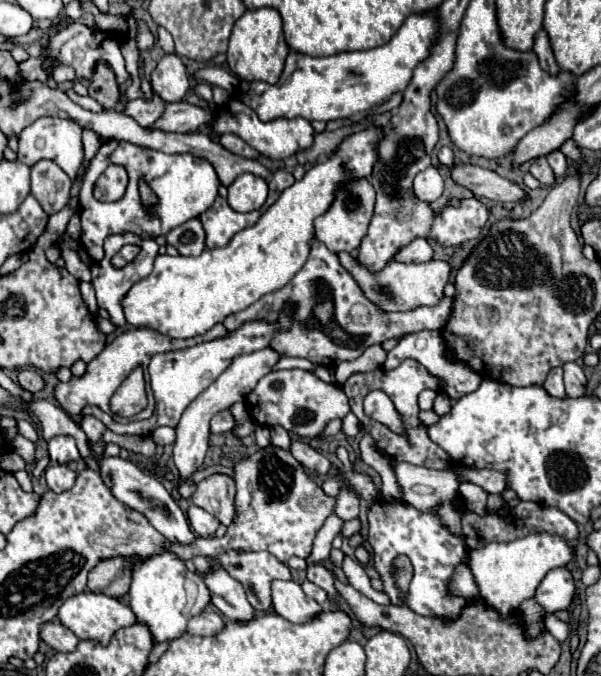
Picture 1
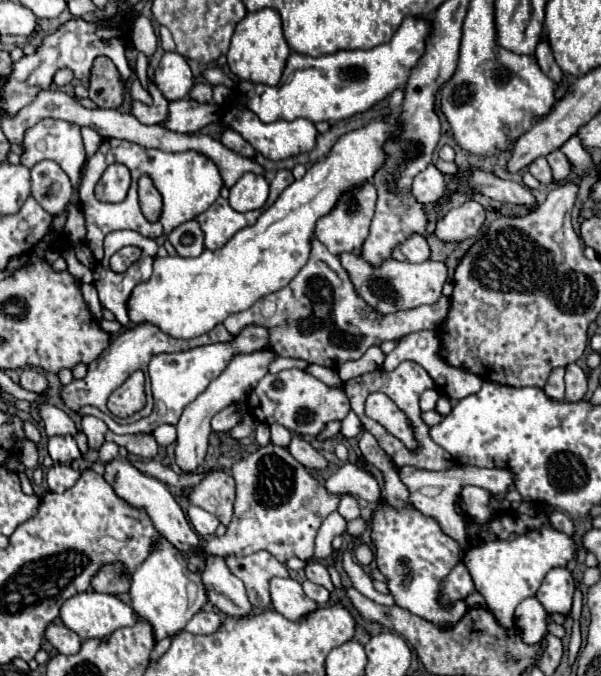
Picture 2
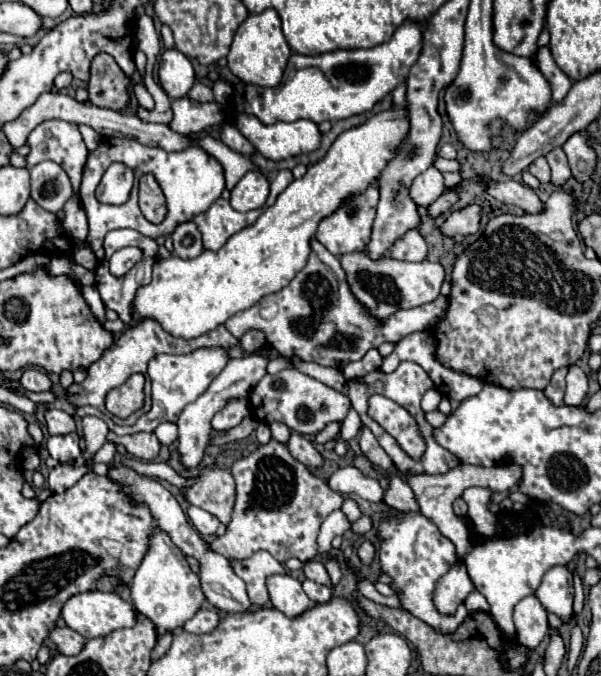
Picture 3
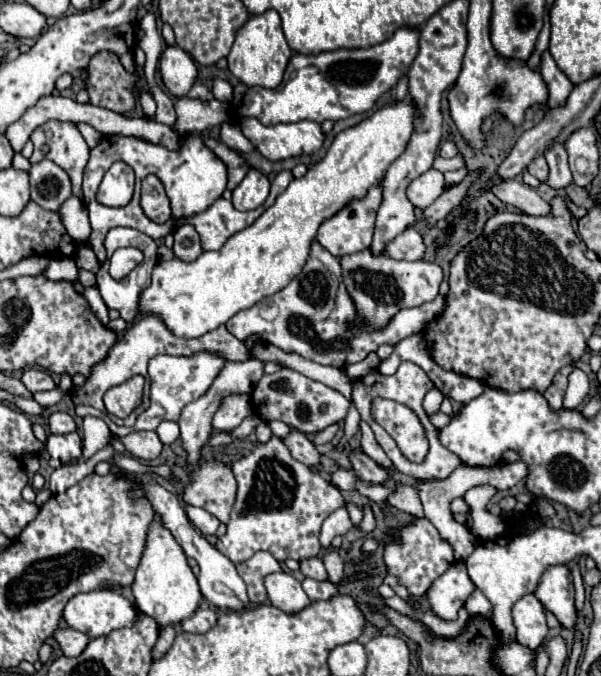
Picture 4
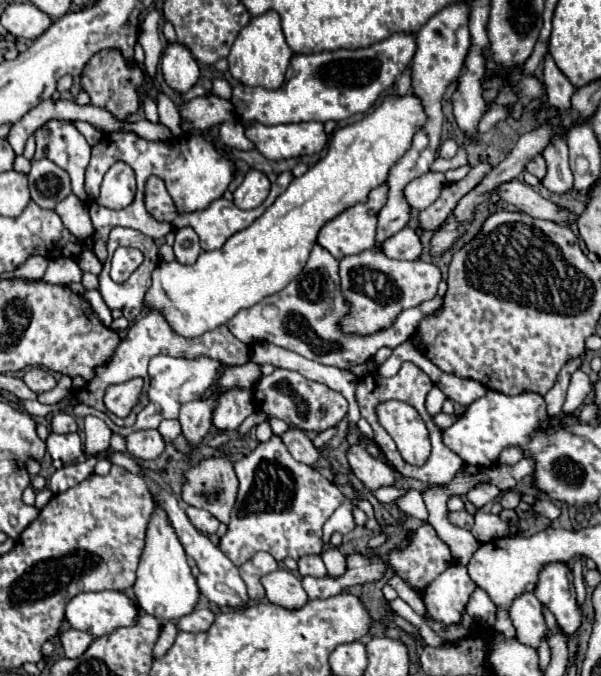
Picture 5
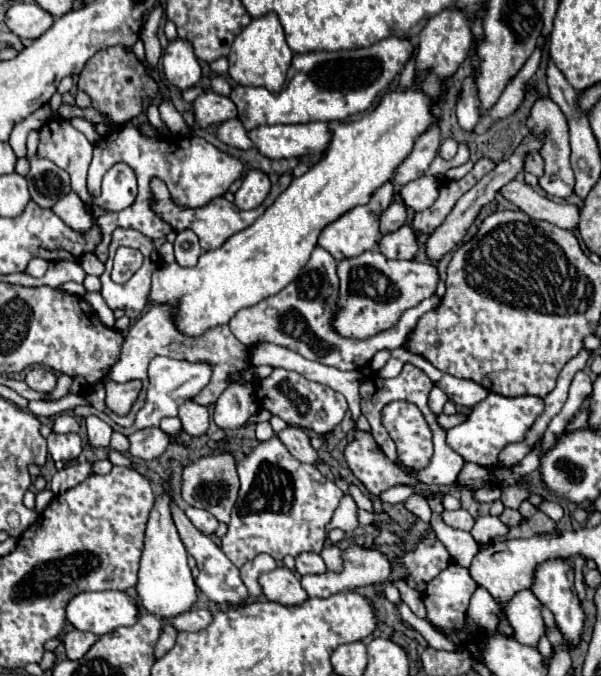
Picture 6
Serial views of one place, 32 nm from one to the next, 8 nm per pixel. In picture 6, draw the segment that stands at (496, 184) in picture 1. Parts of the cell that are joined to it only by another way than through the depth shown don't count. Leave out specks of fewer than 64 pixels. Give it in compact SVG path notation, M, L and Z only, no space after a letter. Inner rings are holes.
M512 180L502 190L504 198L508 198L512 204L516 204L520 210L524 210L534 220L546 220L554 226L576 230L580 222L580 208L576 204L564 202L558 204L546 196L540 196L534 188L530 188L526 182Z

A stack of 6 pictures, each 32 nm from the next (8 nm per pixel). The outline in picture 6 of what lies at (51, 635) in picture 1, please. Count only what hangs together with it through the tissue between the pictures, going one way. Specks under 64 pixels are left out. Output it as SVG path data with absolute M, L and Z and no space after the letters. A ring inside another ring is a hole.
M70 630L62 642L66 646L66 656L70 660L80 660L96 642L98 638L92 632L82 632L82 630Z

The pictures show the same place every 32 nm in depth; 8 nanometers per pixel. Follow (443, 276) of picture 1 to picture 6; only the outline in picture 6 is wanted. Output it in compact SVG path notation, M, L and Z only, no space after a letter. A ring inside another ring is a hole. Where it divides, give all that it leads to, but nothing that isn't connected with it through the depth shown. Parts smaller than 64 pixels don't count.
M368 250L338 262L338 278L338 312L332 318L332 326L342 338L360 340L392 328L408 308L414 308L424 298L432 296L438 284L438 272L432 264L390 260L378 250Z

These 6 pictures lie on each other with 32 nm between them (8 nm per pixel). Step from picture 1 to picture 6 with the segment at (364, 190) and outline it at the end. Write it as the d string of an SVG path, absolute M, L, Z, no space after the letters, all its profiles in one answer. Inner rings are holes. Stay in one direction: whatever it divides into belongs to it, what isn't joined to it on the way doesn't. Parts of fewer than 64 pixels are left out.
M386 182L378 192L372 194L372 198L366 206L356 206L350 212L346 212L344 216L340 216L336 222L328 224L318 238L318 246L322 246L326 252L330 252L336 262L340 262L344 258L354 258L366 250L376 248L376 242L380 238L380 216L390 206L392 196L394 196L394 184Z

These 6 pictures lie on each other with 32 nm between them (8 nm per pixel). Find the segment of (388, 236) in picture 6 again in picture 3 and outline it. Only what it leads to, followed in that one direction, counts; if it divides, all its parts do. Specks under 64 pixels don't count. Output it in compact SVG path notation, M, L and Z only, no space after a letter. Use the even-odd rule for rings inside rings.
M408 230L390 246L390 258L408 260L408 262L422 262L426 258L426 242L418 230Z

